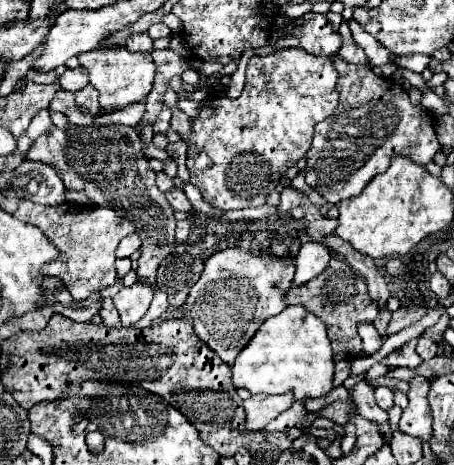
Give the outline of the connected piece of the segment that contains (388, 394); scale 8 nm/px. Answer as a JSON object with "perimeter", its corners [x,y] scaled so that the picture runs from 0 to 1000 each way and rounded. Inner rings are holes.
{"perimeter":[[[830,832],[826,837],[826,858],[830,858],[830,871],[844,884],[857,884],[866,875],[866,841],[852,837],[852,832]]]}

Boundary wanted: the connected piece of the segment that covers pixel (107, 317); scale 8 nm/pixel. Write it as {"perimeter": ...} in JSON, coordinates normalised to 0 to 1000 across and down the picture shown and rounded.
{"perimeter":[[[227,643],[227,660],[222,660],[222,669],[218,669],[218,682],[222,682],[222,690],[227,690],[231,699],[240,699],[240,703],[267,703],[262,677],[258,677],[253,656],[244,652],[244,643]]]}

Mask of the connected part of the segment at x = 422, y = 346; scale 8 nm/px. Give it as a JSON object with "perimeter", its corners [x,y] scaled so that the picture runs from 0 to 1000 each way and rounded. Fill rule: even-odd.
{"perimeter":[[[923,729],[923,738],[919,738],[919,763],[927,768],[927,776],[941,776],[941,772],[949,772],[949,768],[958,768],[963,763],[963,738],[954,733],[954,729]]]}

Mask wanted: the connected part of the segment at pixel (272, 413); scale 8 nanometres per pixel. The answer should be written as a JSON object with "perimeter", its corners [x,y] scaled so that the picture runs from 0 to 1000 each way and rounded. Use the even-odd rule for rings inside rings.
{"perimeter":[[[553,849],[535,862],[540,875],[540,923],[570,927],[593,905],[610,901],[623,884],[645,871],[645,849]]]}

